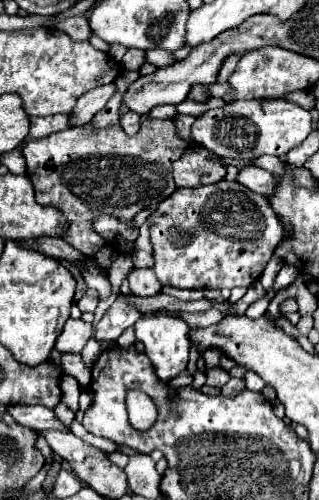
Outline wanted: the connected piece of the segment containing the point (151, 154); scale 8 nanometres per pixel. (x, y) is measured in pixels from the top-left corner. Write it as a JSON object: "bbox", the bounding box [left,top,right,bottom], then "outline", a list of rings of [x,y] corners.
{"bbox":[21,70,187,254],"outline":[[[123,70],[115,80],[117,92],[87,126],[67,128],[47,138],[21,144],[37,204],[55,206],[63,212],[69,222],[63,240],[83,254],[95,254],[103,248],[101,236],[97,236],[91,228],[93,216],[105,212],[119,220],[131,220],[145,206],[155,208],[167,198],[171,164],[185,152],[187,142],[177,138],[177,130],[171,120],[145,120],[135,136],[127,136],[119,126],[122,96],[137,78],[139,72]]]}

